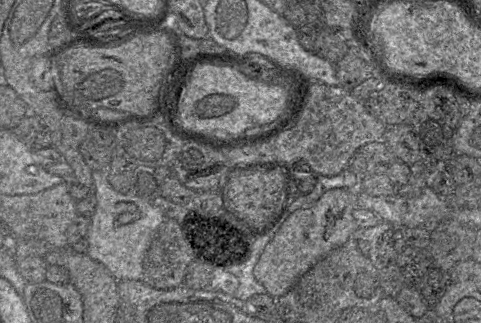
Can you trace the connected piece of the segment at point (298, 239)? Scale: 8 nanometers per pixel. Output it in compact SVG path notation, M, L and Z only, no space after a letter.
M333 188L331 190L326 191L315 203L310 206L305 206L300 208L294 212L292 212L287 219L283 222L280 229L276 232L273 239L267 244L265 247L259 261L255 265L254 268L254 276L266 289L266 293L272 296L275 299L278 299L285 295L287 292L291 290L291 288L297 283L297 281L308 272L316 263L318 263L321 259L327 256L334 249L341 247L344 245L354 234L354 232L358 229L356 221L353 217L353 210L357 207L357 192L356 190L349 190L345 188Z

